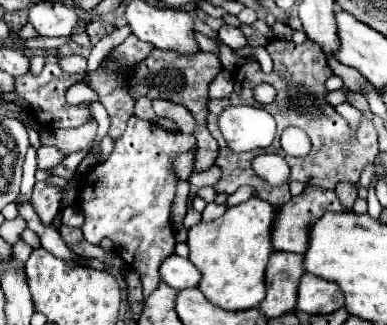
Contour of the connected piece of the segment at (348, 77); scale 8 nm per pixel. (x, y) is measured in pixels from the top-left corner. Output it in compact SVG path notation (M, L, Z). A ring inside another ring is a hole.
M327 56L327 61L333 73L341 77L344 86L350 90L361 92L360 88L363 84L370 84L370 82L363 77L358 70L338 62L333 56Z

